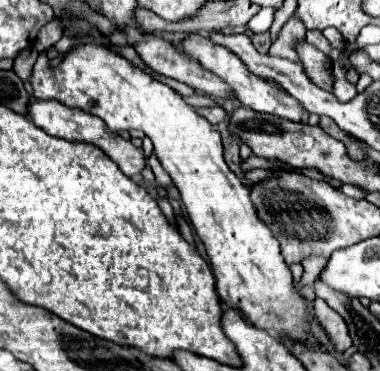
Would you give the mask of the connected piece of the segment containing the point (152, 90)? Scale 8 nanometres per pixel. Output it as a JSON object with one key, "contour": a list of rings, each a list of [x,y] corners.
{"contour":[[[84,19],[78,21],[62,21],[66,29],[88,29],[90,43],[80,45],[66,53],[64,61],[58,67],[50,67],[47,56],[42,53],[34,64],[30,83],[34,87],[34,99],[56,99],[66,107],[76,107],[82,109],[90,115],[100,117],[110,131],[130,131],[130,129],[140,129],[144,131],[152,143],[154,151],[162,163],[162,167],[168,171],[172,177],[174,185],[180,189],[182,203],[186,207],[186,215],[196,229],[196,235],[202,239],[206,253],[210,257],[210,265],[216,277],[216,291],[224,305],[242,311],[242,315],[254,325],[260,327],[280,341],[290,341],[290,343],[302,343],[302,345],[312,345],[314,335],[312,335],[312,325],[310,325],[310,309],[308,301],[304,295],[296,289],[292,273],[288,265],[284,263],[280,255],[280,247],[272,231],[258,219],[256,207],[250,199],[248,187],[242,185],[242,181],[228,169],[224,157],[222,157],[222,139],[218,131],[212,129],[208,121],[204,121],[194,107],[186,105],[182,97],[170,89],[168,85],[152,79],[138,67],[134,67],[128,59],[120,57],[112,47],[100,45],[102,35],[98,29],[94,29],[90,23]]]}

